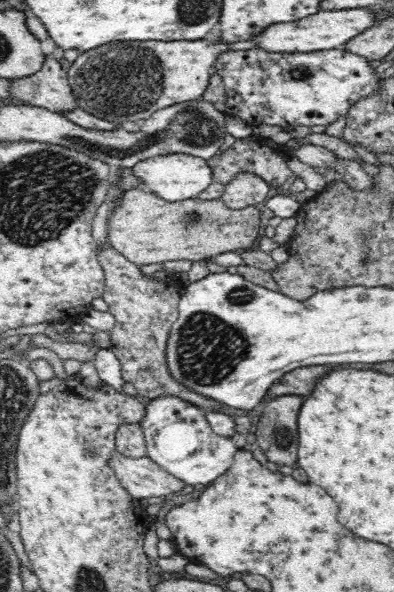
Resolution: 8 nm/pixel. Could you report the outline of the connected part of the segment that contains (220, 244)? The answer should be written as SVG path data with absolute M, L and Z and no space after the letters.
M135 187L117 197L113 206L115 208L107 217L107 241L111 244L111 248L139 267L161 264L165 261L207 260L221 253L234 252L235 249L247 250L255 243L261 231L261 210L253 206L233 210L220 198L207 200L192 198L179 202L167 202L157 195Z

